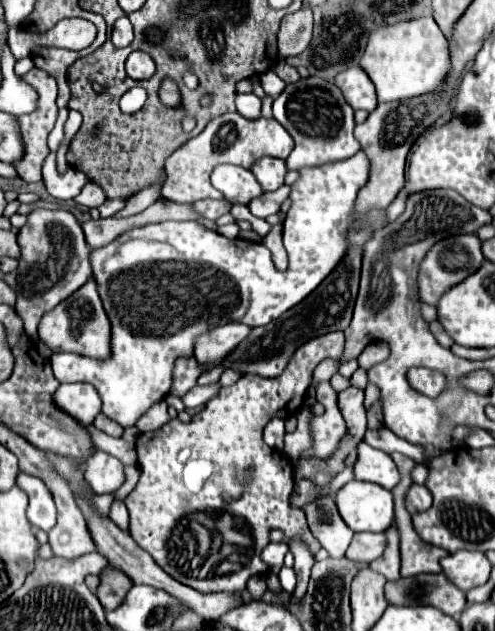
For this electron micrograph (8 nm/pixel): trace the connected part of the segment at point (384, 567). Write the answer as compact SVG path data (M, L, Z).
M395 525L389 527L385 533L387 533L387 549L379 559L375 559L369 565L369 569L381 573L387 581L395 581L401 577L399 575L399 533Z

